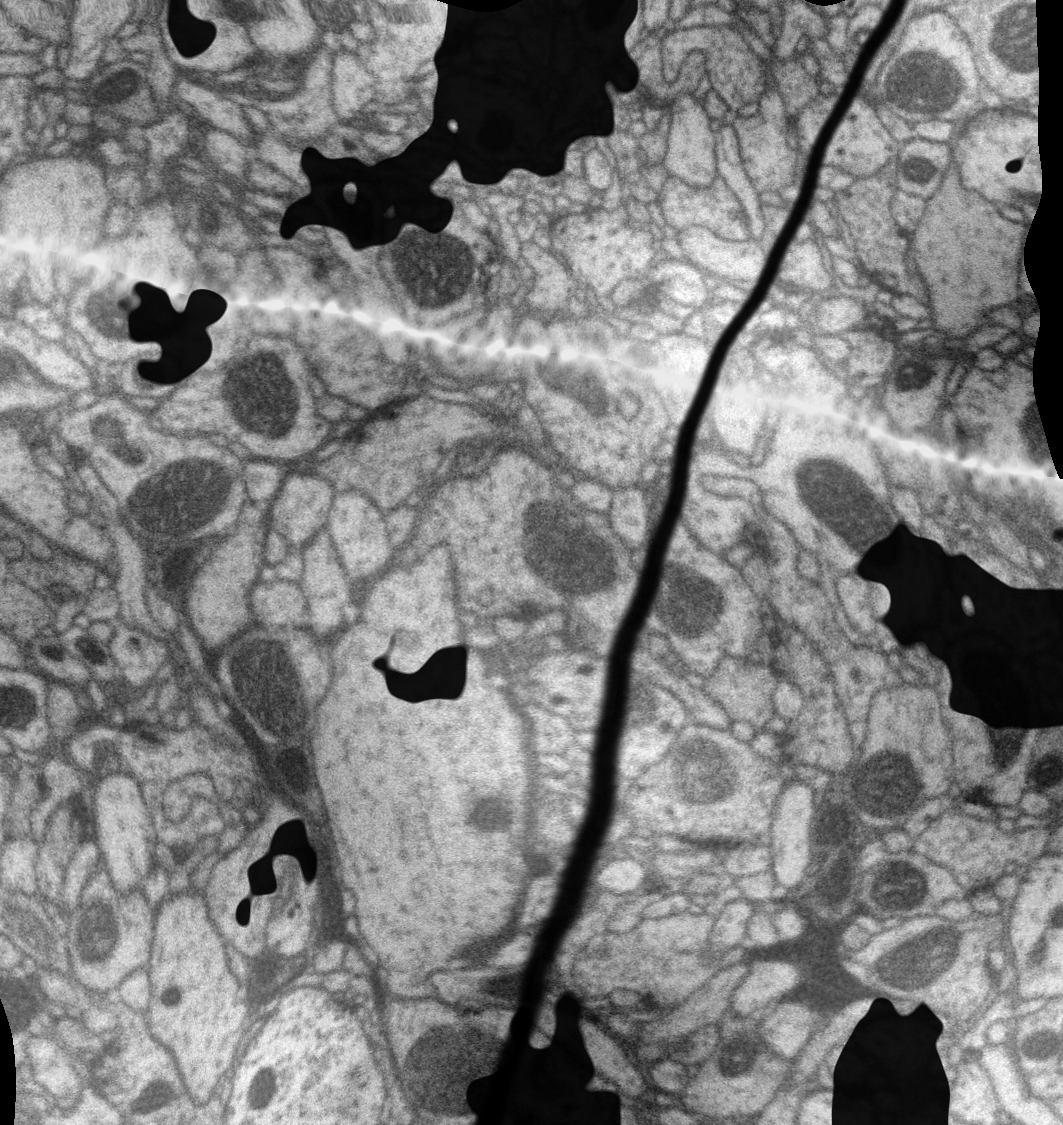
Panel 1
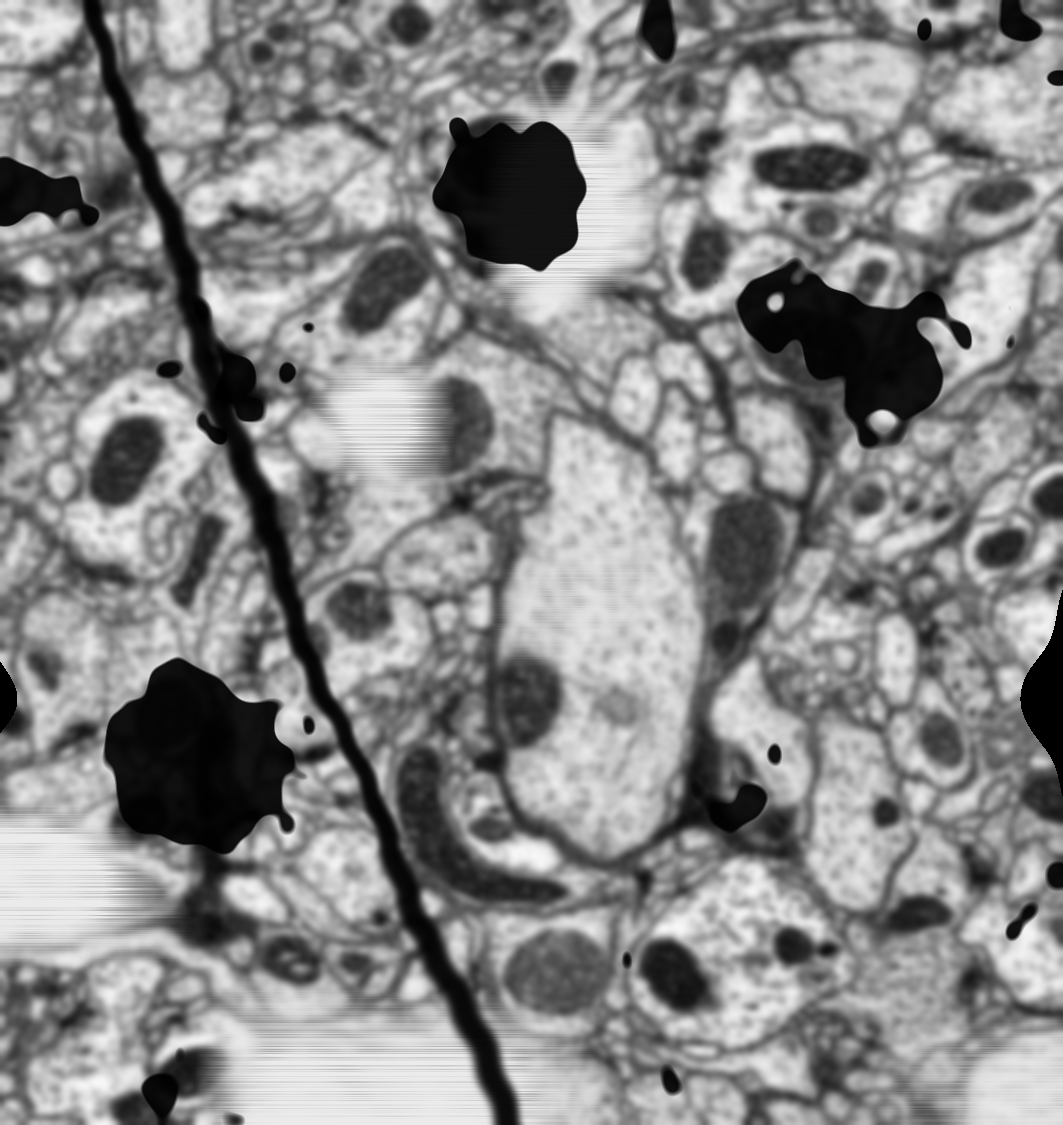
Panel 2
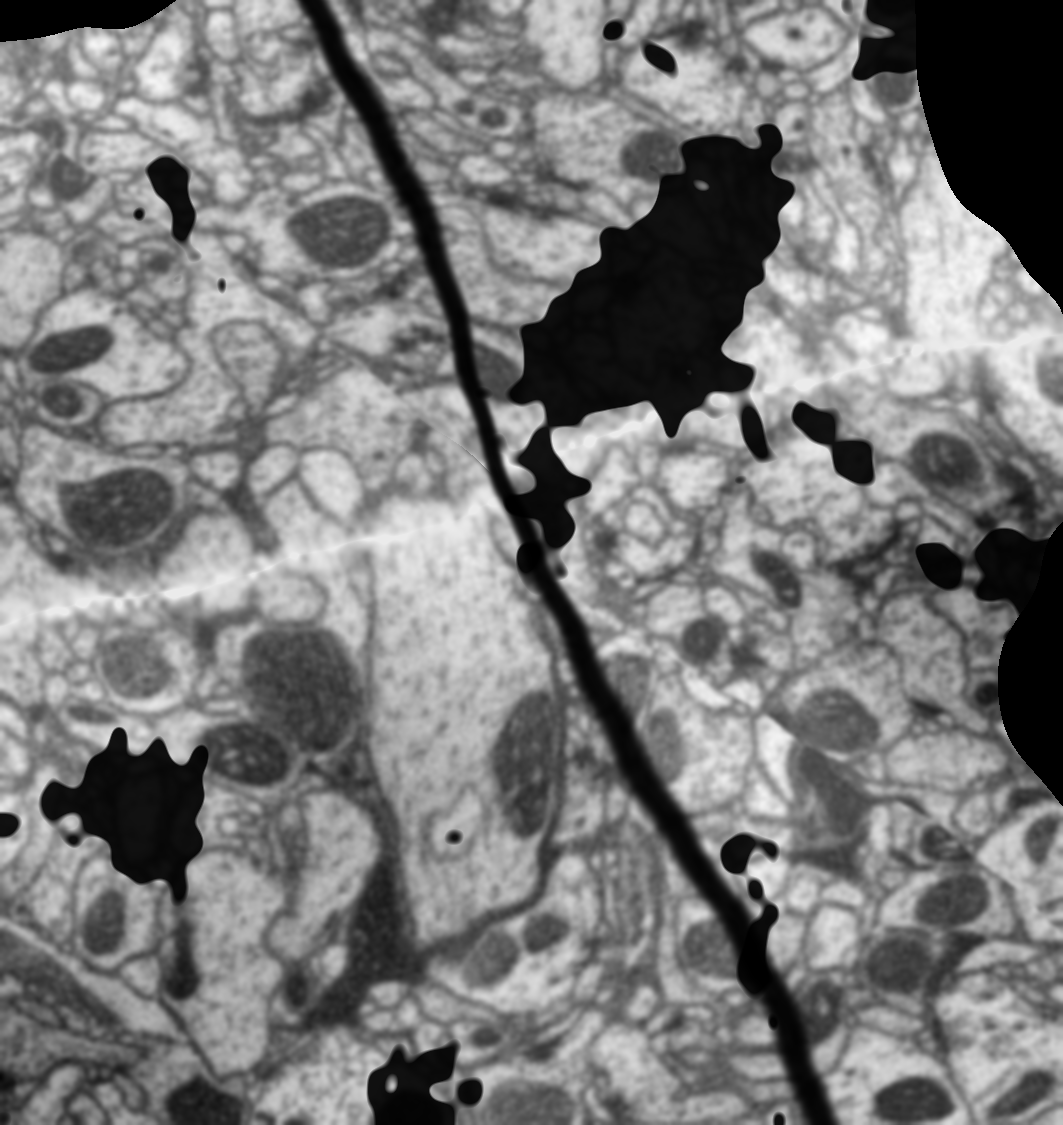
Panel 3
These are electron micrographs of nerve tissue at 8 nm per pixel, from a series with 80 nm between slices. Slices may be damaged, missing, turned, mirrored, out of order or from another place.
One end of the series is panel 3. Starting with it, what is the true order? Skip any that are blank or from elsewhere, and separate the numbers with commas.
3, 2, 1

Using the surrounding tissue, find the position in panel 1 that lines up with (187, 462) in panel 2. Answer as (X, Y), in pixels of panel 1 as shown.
(802, 528)

